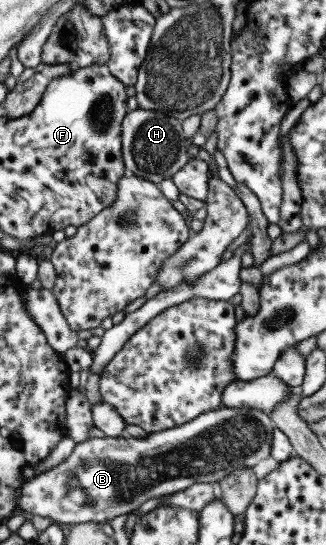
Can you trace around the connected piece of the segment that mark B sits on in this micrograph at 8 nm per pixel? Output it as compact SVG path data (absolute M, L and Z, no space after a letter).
M223 406L220 410L201 414L192 422L156 434L148 434L143 439L128 437L126 434L118 438L88 439L76 444L75 450L57 467L34 477L18 488L18 510L27 516L48 516L56 524L78 524L90 520L106 523L118 515L136 511L153 497L173 494L195 484L217 485L234 471L255 467L270 456L275 429L269 415L259 410L230 409Z

